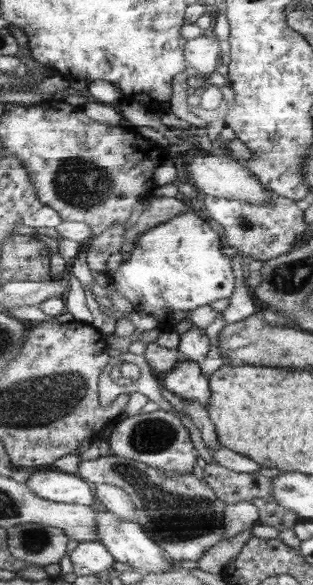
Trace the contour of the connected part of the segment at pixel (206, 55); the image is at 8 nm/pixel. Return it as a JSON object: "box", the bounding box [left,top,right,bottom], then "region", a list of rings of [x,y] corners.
{"box":[185,34,223,77],"region":[[[212,34],[189,40],[186,43],[185,52],[190,66],[203,77],[218,70],[223,53],[220,50],[220,41]]]}

